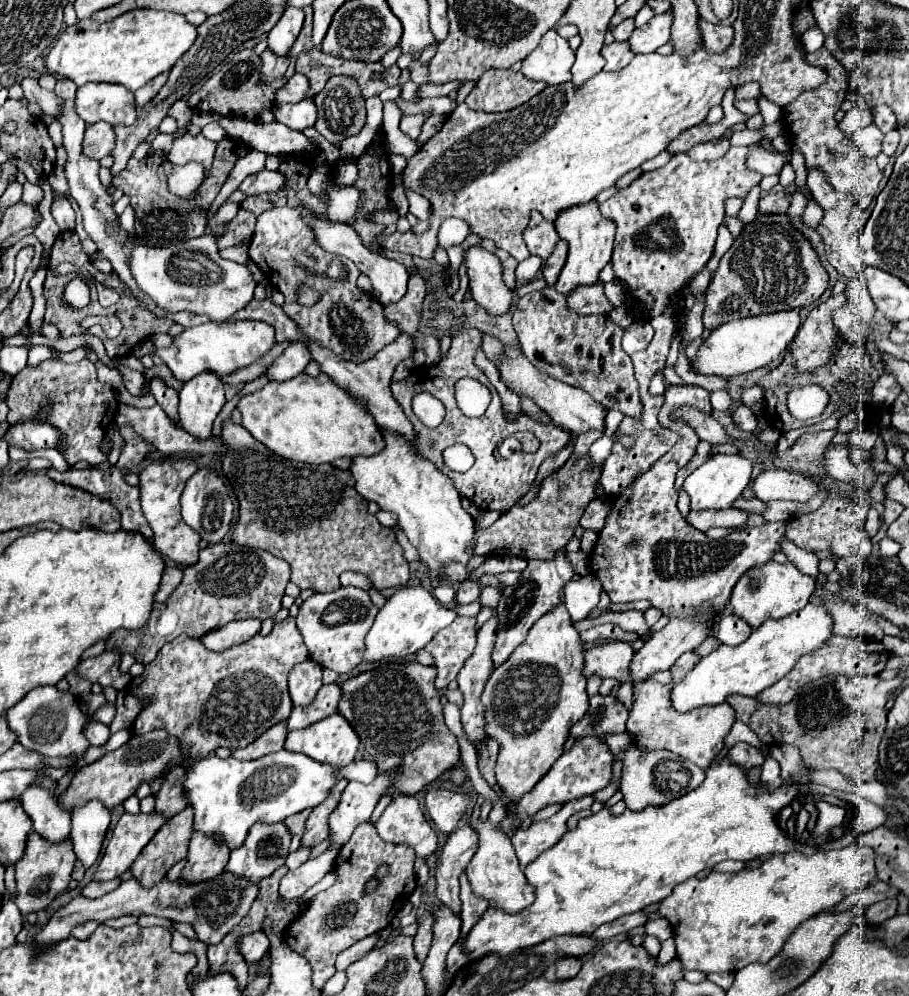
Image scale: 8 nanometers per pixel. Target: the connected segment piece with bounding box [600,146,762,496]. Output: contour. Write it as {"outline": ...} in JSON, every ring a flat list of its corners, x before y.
{"outline":[[732,146,722,158,712,162,694,162,686,154,676,154,666,166,644,172,630,186,602,202,602,214,616,220,616,240,612,252,614,278,626,286,630,300,644,308,648,322,656,332,646,350,632,354,636,378,640,382,640,400,644,404,642,430,648,434,640,434,640,422,632,418,620,422,618,432,622,436,630,436,634,444,630,448,622,448,622,444,612,446,612,454,604,464,600,478,608,496,616,496,624,490,638,472,650,468,654,460,678,442,678,432,662,428,658,422,658,410,664,404,664,396,652,396,648,386,654,372,664,366,670,342,676,334,674,316,678,312,678,290,684,288,684,284,694,278,714,254,718,226,724,218,724,200,734,196,734,190,740,190,740,198,744,198,746,192,762,180,762,174,746,168,746,152,746,148]]}

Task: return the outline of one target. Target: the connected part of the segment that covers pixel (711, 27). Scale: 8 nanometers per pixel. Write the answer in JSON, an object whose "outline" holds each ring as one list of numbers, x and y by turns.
{"outline":[[700,18,700,30,702,30,702,38,708,52,722,52,732,42,732,34,734,34,732,26,710,24,702,18]]}

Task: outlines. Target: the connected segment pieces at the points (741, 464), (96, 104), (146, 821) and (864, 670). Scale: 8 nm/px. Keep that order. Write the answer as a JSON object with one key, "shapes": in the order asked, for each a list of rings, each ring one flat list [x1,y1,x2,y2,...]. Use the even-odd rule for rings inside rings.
{"shapes":[[[716,454,712,460,696,468,684,482,684,490,690,496,690,508,692,510,724,510,732,508,734,500,742,494,742,490,748,486,752,474,752,462,746,460,740,454]],[[84,84,76,90,76,112,82,120,92,126,96,122,108,122,112,126,130,126,136,121,134,93,120,84]],[[124,812,106,846,106,852,94,874,94,880,112,880,126,872,164,822,166,816,158,816,158,812,148,814]],[[832,636,822,648,818,648,816,652,810,652,808,656,802,656,798,660,798,664,792,668,792,672,788,672,782,680,776,682,776,686,768,686,766,690,762,690,756,700,762,704,774,704,774,706,782,706,788,704,796,694,798,688,802,688,804,684,810,684,822,676,828,674,842,674,842,676,876,676,886,668,886,660,888,660,890,652,884,648,882,642,878,640,870,640,870,638,846,638,846,636]]]}

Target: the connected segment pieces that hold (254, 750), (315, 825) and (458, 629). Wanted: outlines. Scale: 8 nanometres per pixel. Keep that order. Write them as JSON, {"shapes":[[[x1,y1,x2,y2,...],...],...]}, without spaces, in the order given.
{"shapes":[[[282,720,282,724,274,724,274,728,266,730,258,740,254,740,254,744,248,744,248,748,234,750,232,756,238,760,256,760,256,758,262,758,266,754,278,752,284,748,286,734,288,734,286,720]],[[340,780,338,786,334,788,334,792,320,804,312,810,310,818,306,820,306,832,302,836,302,844,306,846,316,846,320,844,326,836,328,836,328,824,326,824,326,818,330,816,330,812,334,812,334,808,338,806,338,800,346,788,346,780]],[[456,618,450,626,442,628,426,646,438,668,436,688,444,690,452,682,466,658,476,646,476,618]]]}

